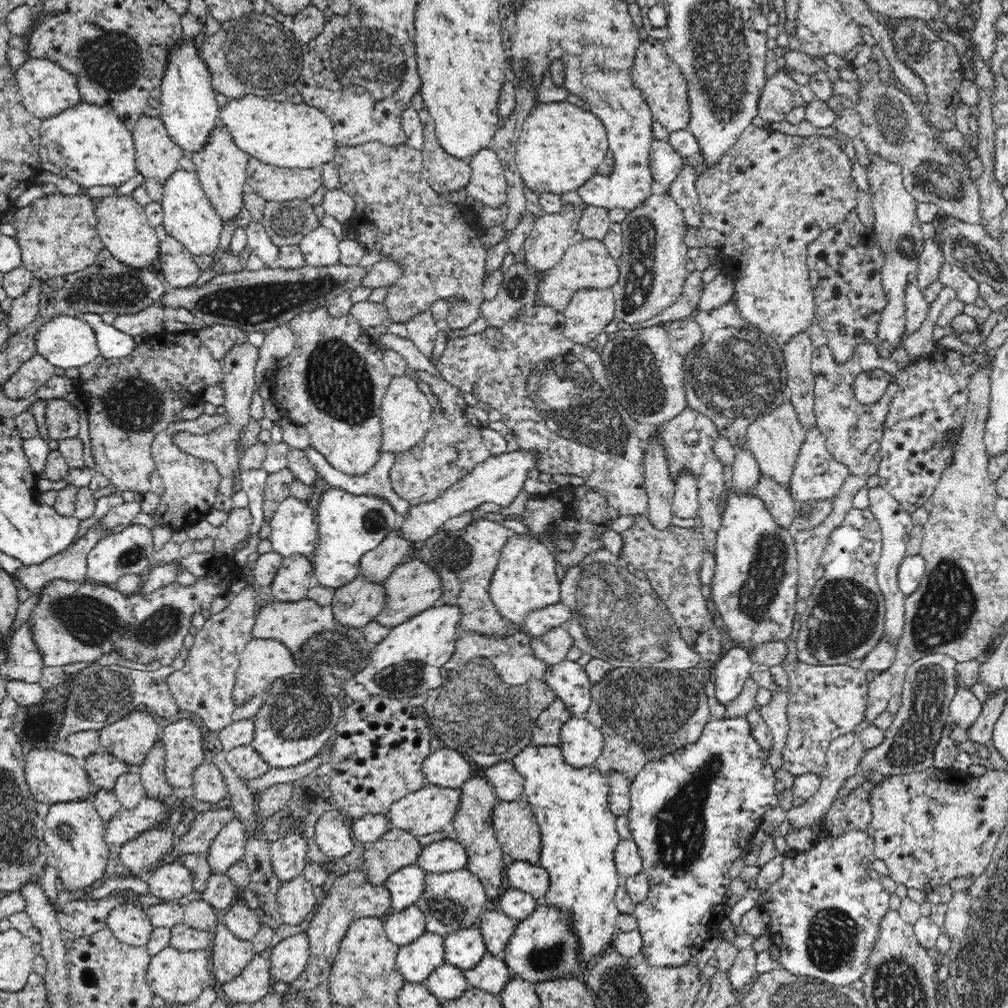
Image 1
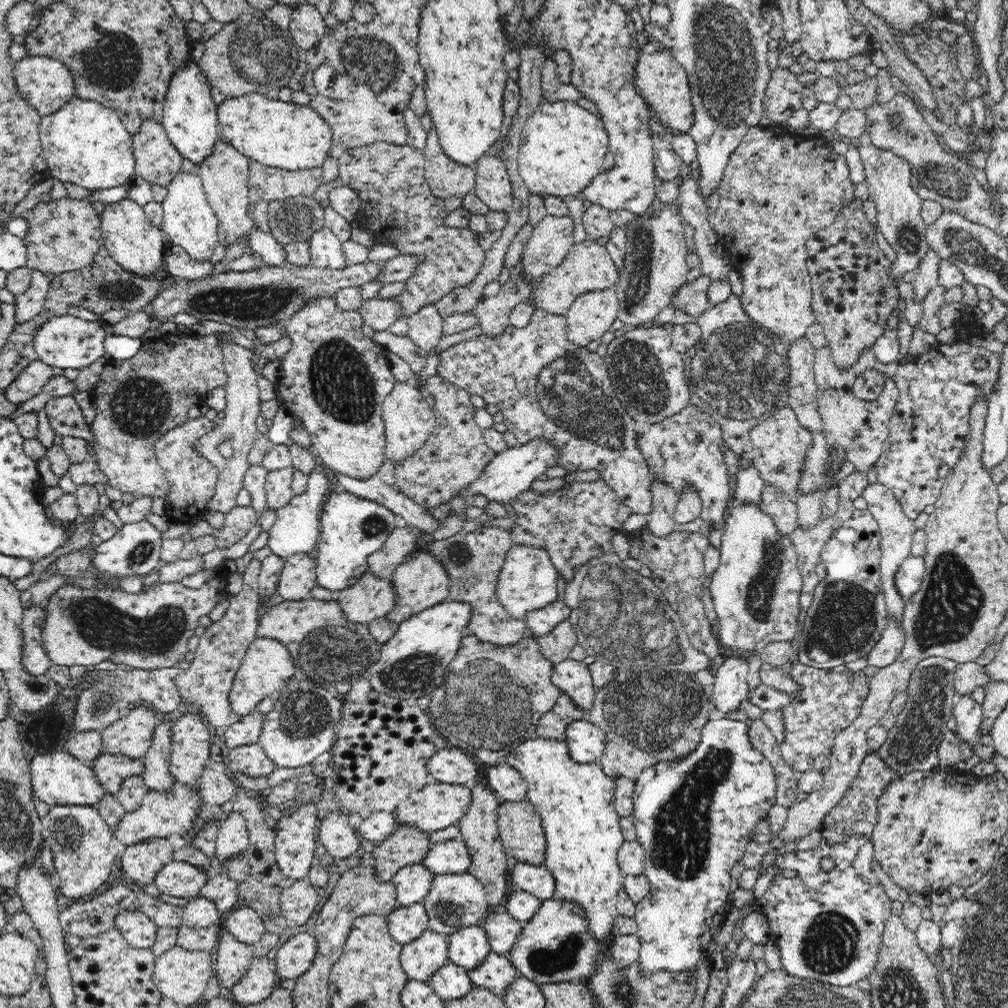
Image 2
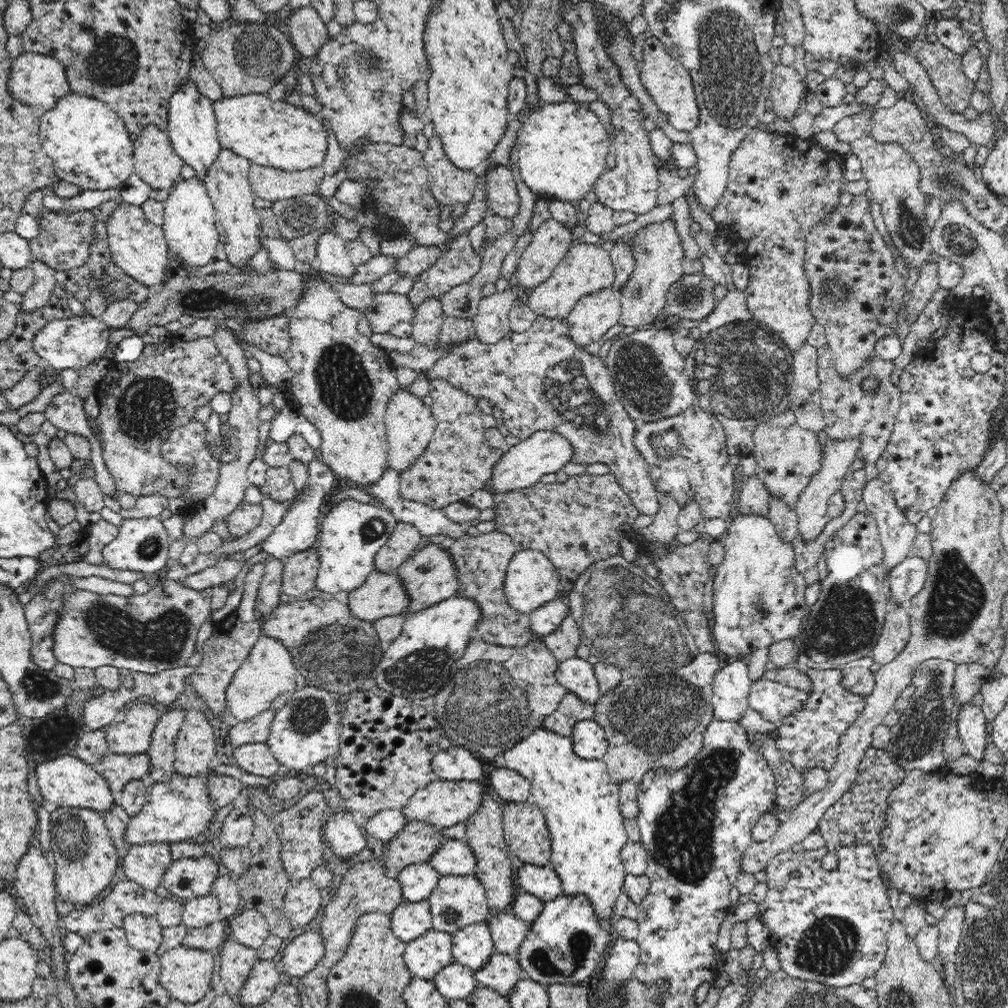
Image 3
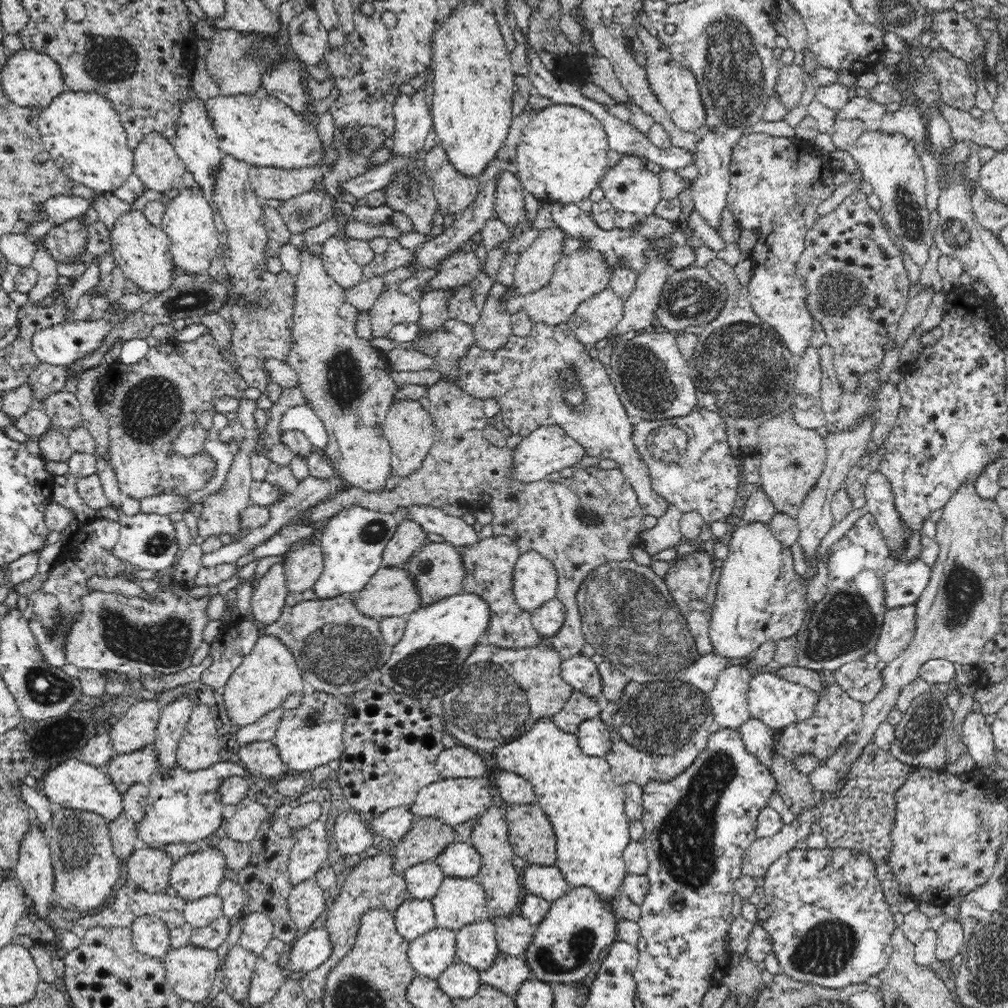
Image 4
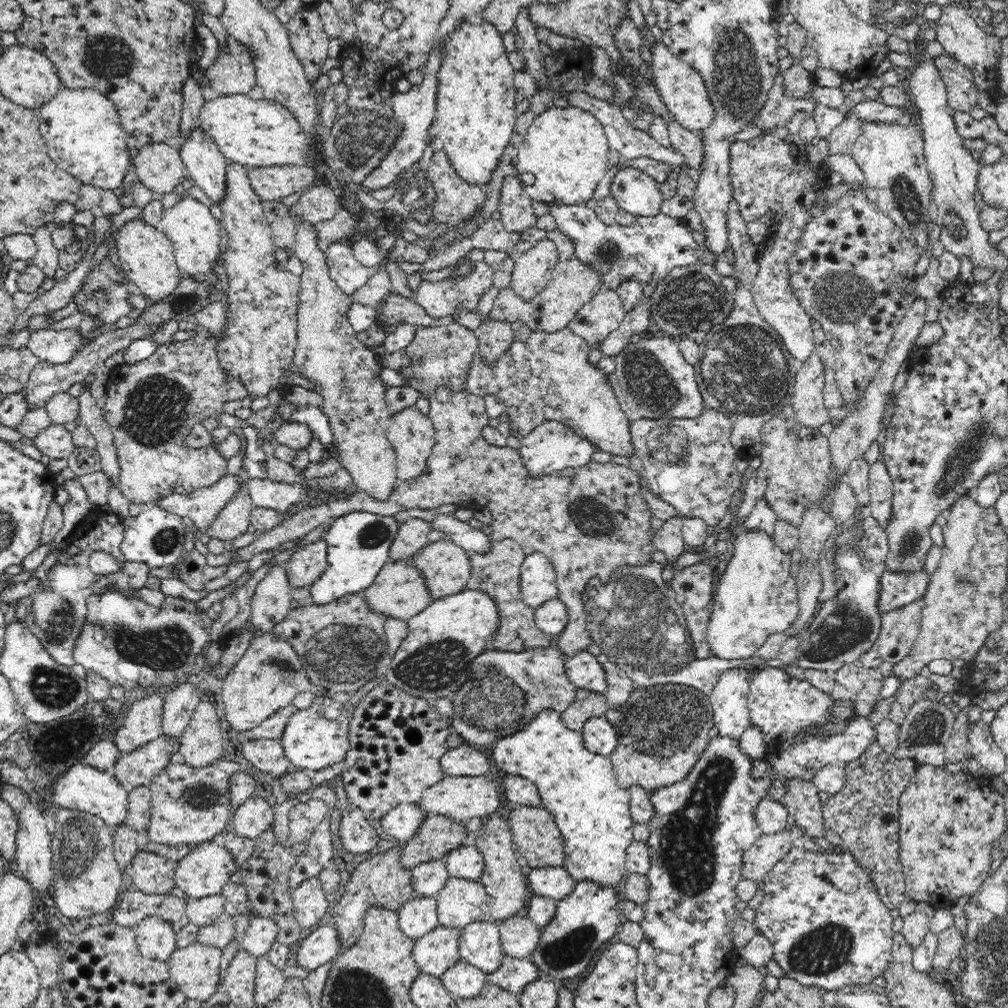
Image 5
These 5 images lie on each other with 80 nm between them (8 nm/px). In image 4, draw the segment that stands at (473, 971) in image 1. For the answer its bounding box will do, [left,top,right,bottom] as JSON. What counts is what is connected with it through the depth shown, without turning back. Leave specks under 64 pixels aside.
[481,953,532,996]

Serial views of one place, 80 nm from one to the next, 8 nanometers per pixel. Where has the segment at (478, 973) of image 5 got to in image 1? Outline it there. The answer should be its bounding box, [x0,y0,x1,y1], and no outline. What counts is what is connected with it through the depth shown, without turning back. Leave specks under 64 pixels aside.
[424,962,471,1001]

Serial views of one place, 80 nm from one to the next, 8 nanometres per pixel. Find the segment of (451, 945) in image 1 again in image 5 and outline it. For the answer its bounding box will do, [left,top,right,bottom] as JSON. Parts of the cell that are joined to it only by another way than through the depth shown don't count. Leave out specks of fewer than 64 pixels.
[459,920,505,974]

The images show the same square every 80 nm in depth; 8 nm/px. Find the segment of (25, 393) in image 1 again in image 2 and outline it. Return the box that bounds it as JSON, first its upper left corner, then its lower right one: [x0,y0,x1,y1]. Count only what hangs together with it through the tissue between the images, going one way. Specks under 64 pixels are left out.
[4,359,57,405]

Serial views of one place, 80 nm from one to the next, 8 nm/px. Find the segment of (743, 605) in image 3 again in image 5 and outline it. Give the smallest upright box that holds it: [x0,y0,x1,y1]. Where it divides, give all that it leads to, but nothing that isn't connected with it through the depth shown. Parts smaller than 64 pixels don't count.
[707,531,799,660]

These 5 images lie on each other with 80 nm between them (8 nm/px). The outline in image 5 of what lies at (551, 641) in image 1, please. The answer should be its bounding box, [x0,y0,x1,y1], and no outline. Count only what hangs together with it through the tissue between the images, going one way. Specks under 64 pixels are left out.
[222,387,656,658]

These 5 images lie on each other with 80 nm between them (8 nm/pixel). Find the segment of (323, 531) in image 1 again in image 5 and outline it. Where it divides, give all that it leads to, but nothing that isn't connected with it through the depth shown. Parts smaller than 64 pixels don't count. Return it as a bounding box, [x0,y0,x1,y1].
[309,511,399,605]

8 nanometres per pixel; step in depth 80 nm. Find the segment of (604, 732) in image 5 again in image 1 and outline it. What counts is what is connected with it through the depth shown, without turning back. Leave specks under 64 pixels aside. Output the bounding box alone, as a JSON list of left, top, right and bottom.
[560,716,605,769]

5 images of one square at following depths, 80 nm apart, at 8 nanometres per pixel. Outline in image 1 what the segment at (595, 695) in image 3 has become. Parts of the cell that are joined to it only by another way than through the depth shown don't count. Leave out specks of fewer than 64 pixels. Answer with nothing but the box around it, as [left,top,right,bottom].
[545,660,592,717]

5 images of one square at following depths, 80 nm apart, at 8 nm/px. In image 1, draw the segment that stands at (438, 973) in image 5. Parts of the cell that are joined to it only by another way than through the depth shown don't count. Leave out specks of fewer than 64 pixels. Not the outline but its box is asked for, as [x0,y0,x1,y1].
[396,931,445,983]

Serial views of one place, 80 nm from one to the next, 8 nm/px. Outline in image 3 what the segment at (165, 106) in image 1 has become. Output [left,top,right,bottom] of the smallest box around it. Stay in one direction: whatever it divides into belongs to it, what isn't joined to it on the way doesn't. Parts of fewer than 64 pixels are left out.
[167,81,222,184]

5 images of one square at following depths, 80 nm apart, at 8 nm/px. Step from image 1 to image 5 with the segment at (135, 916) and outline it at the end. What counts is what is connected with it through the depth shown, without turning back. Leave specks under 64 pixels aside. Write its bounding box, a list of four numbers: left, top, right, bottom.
[133,916,178,961]

